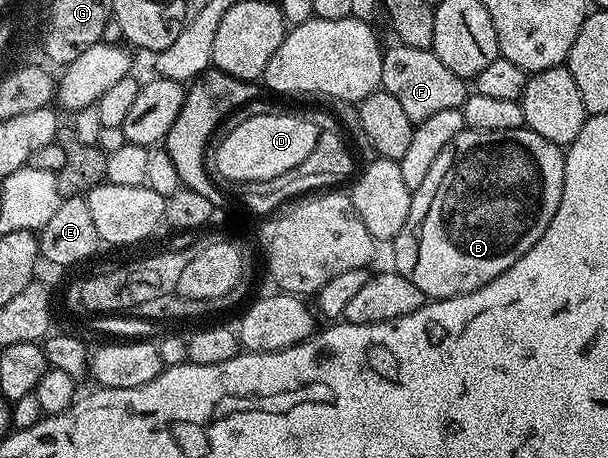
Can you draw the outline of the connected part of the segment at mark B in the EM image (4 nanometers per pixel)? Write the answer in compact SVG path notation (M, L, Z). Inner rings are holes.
M465 127L453 141L446 143L442 155L438 155L438 159L434 159L434 164L430 167L426 179L422 179L422 183L412 194L410 215L406 219L402 231L398 231L398 235L390 245L392 257L396 260L395 272L410 279L410 283L419 287L425 298L428 299L457 297L459 293L469 293L486 287L486 283L490 283L490 279L498 279L498 275L502 275L502 271L514 267L514 263L518 263L518 259L522 259L522 255L526 255L526 251L530 251L530 247L534 247L534 243L538 243L538 239L542 239L542 235L546 235L546 227L550 227L550 219L554 219L554 215L558 211L558 203L562 199L564 154L565 150L561 146L550 143L550 139L542 139L542 135L538 135L533 129L527 127L510 131L478 131Z

